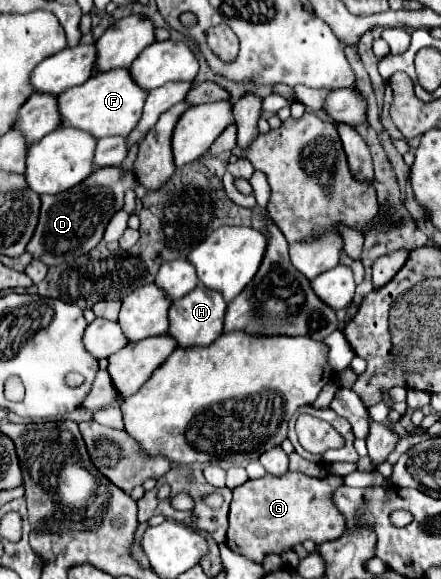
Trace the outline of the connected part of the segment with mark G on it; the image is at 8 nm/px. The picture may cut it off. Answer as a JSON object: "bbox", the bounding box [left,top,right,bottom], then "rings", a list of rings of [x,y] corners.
{"bbox":[228,471,344,563],"rings":[[[288,471],[286,475],[274,477],[266,475],[256,481],[246,481],[244,485],[236,487],[236,497],[230,503],[230,527],[228,527],[228,547],[234,553],[240,553],[256,563],[262,563],[266,555],[270,553],[282,553],[306,539],[312,539],[316,545],[322,545],[324,541],[332,541],[340,535],[344,535],[344,515],[336,509],[332,501],[332,493],[342,485],[342,477],[328,475],[324,479],[314,479],[302,473]]]}

